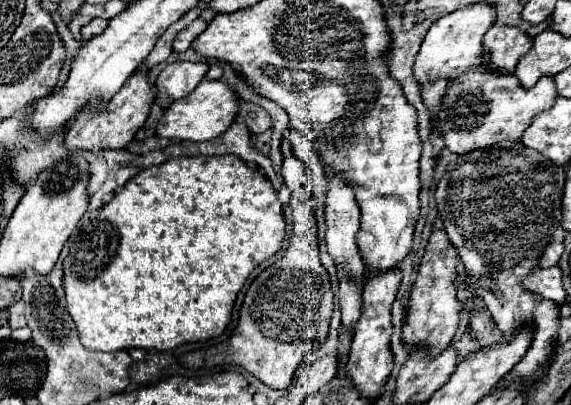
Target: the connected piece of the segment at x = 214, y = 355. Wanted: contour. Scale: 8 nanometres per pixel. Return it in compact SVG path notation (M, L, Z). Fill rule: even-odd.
M285 157L281 175L283 183L291 191L289 205L293 207L293 233L289 237L289 247L281 261L267 267L253 279L253 285L249 285L247 299L241 305L239 321L233 329L233 337L229 337L225 343L191 351L191 361L187 361L189 365L181 365L179 359L173 361L171 351L147 351L145 359L133 363L131 367L131 377L135 383L157 383L175 375L179 369L193 365L201 367L229 363L247 369L271 389L287 389L293 383L295 371L303 359L325 343L329 319L333 313L333 291L327 269L319 261L315 199L311 195L303 163L297 157Z

